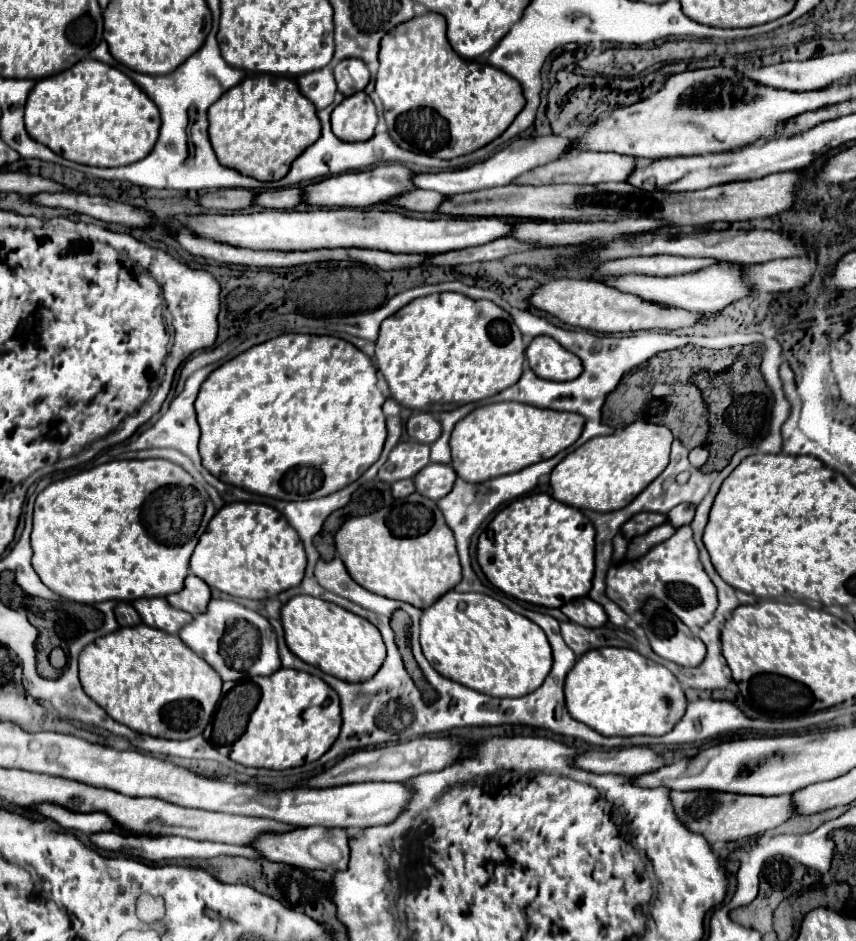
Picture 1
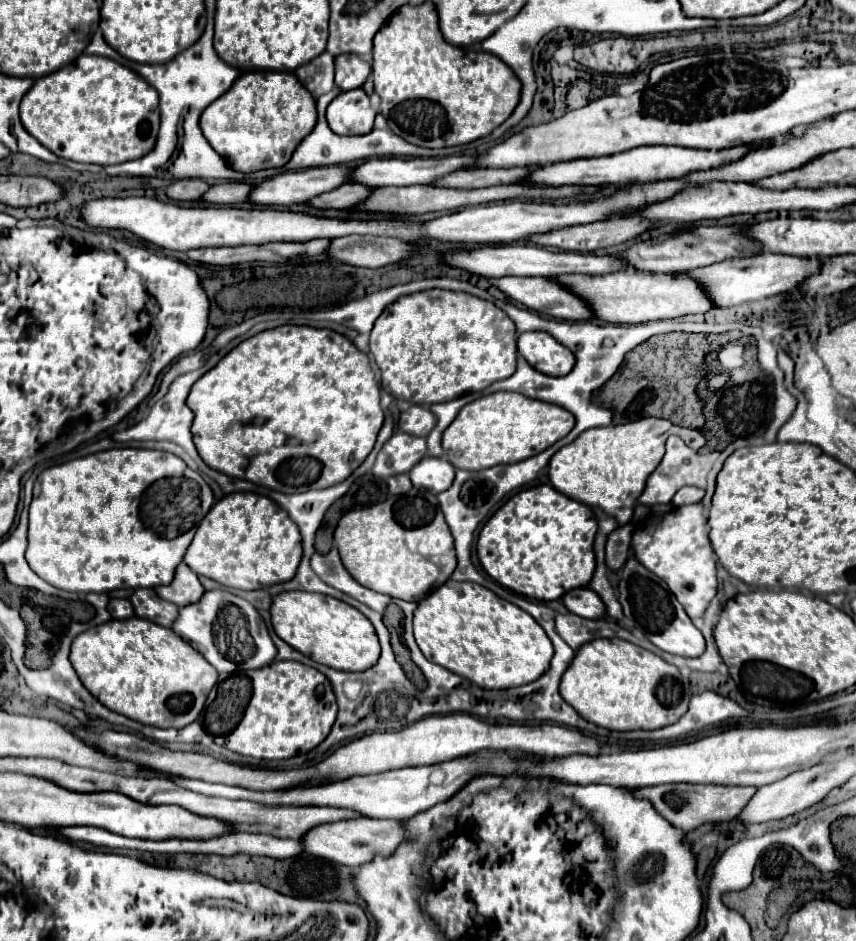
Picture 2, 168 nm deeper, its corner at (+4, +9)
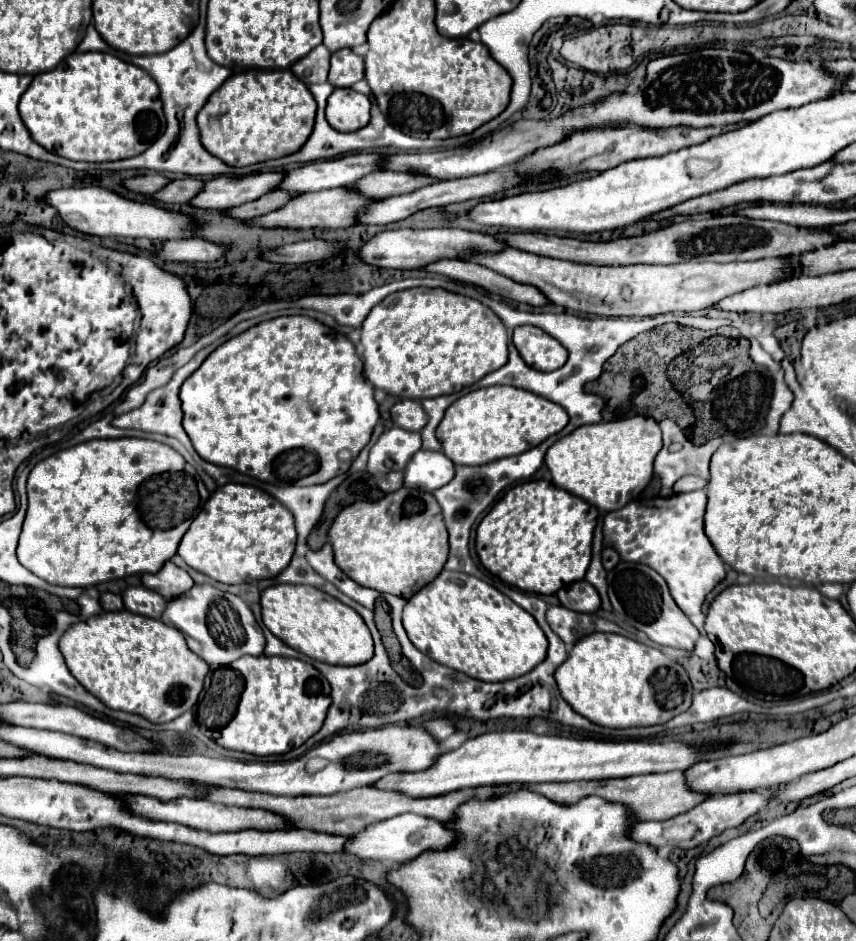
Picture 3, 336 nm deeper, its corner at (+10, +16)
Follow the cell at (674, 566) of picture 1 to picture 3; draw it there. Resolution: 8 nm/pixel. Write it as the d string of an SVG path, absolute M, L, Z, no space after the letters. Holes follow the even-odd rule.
M698 490L670 498L638 498L604 516L604 546L614 548L624 562L654 568L668 582L674 602L686 616L698 614L704 598L726 576L722 558L704 534L704 510L706 492Z

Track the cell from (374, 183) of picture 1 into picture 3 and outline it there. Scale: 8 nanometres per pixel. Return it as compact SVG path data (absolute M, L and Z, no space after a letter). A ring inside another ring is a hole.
M262 172L250 176L218 176L204 182L202 190L190 200L190 206L204 210L234 208L256 200L266 192L276 190L280 180L280 172Z

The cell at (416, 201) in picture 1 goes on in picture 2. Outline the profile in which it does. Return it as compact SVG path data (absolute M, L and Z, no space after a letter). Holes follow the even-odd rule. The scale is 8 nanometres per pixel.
M348 183L344 187L338 187L330 195L318 195L316 199L312 199L310 205L318 209L346 209L366 201L372 195L372 191L374 187L366 187L362 183Z

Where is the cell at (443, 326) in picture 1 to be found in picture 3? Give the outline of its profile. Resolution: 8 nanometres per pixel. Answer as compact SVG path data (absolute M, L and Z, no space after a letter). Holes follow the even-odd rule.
M412 288L386 296L386 300L374 306L370 316L366 316L360 344L364 348L362 360L366 380L374 388L382 388L401 400L424 400L460 392L508 362L508 338L502 320L482 302L444 288Z

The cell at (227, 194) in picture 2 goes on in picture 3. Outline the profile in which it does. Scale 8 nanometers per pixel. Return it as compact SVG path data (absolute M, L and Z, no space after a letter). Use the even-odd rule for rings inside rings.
M184 178L184 180L174 180L170 182L170 186L166 184L162 190L158 190L156 194L150 196L150 200L156 200L156 202L164 202L164 204L184 204L188 200L192 200L200 188L204 186L202 180L198 178Z

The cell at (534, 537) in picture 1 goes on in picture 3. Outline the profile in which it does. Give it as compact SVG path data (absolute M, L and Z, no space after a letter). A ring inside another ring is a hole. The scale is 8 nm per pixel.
M529 479L506 490L504 498L476 528L480 562L508 584L534 594L554 594L562 584L584 578L590 564L592 530L598 510L546 480Z

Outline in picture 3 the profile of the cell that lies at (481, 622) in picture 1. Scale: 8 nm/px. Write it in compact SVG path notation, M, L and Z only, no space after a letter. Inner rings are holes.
M442 570L436 580L426 584L406 602L402 612L402 622L410 642L422 654L430 656L438 664L444 664L470 678L478 678L484 682L504 682L510 678L518 678L530 672L546 658L548 640L540 630L540 626L536 624L536 620L518 604L514 604L508 596L498 592L494 586L464 572Z

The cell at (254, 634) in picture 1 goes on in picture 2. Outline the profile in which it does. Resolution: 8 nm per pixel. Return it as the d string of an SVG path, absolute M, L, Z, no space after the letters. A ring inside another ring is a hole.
M224 589L206 591L200 603L180 609L172 631L186 639L196 651L200 651L218 673L236 673L266 667L276 657L276 647L268 635L268 629L260 613L242 597Z

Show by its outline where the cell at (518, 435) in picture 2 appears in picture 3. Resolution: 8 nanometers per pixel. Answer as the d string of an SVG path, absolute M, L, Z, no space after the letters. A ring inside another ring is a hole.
M490 386L464 394L444 414L436 436L454 464L482 466L506 456L522 454L568 424L568 414L554 402L514 386Z

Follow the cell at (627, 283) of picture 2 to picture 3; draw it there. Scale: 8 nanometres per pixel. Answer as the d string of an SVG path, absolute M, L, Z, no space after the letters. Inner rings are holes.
M510 250L504 252L472 252L466 254L468 262L486 266L494 272L500 272L502 276L510 276L510 280L518 280L522 284L530 284L538 288L552 304L564 306L574 312L586 312L596 316L654 316L654 314L666 314L666 312L692 312L702 310L706 304L714 304L714 300L722 300L722 296L730 296L760 284L776 284L782 280L790 280L798 276L798 260L794 256L788 258L764 258L756 262L728 262L728 264L716 264L716 262L684 262L684 264L672 264L672 266L592 266L592 264L574 264L566 260L556 260L548 256L536 256L522 250Z

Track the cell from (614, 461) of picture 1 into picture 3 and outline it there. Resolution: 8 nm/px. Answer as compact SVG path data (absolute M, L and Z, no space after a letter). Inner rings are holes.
M634 416L594 426L580 426L548 448L546 466L558 488L580 496L600 512L614 512L636 500L654 476L654 458L662 448L662 432L656 420Z

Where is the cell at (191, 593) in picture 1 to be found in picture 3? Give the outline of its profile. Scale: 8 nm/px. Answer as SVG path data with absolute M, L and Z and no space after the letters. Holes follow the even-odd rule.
M166 562L160 572L156 574L142 574L142 584L154 592L158 592L160 596L164 596L166 600L180 596L184 592L188 592L194 586L194 580L188 576L186 570L178 568L172 562Z

